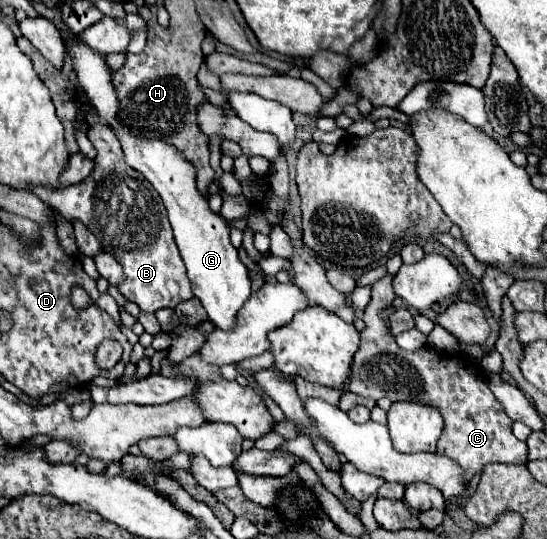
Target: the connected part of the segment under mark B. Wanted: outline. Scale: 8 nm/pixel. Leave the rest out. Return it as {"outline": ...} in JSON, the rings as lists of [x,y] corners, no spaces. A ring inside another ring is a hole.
{"outline":[[[108,125],[90,127],[88,137],[98,151],[92,175],[66,189],[54,191],[48,187],[36,187],[34,193],[66,221],[80,221],[88,229],[96,227],[96,237],[102,243],[102,249],[106,249],[106,253],[110,251],[124,267],[126,281],[118,285],[118,289],[142,311],[154,313],[162,307],[176,307],[178,303],[192,299],[194,293],[190,279],[186,277],[184,261],[174,243],[162,199],[138,171],[126,165],[122,147]],[[112,203],[118,207],[116,217],[112,217]]]}

